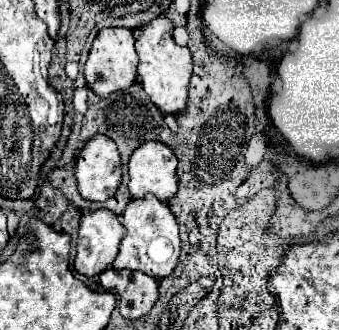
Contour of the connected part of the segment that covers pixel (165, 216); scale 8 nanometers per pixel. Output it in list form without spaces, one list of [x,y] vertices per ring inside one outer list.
[[[157,197],[131,199],[121,215],[121,225],[125,227],[125,237],[119,245],[119,255],[113,261],[115,269],[137,269],[151,277],[167,277],[179,259],[179,225],[165,201]]]

